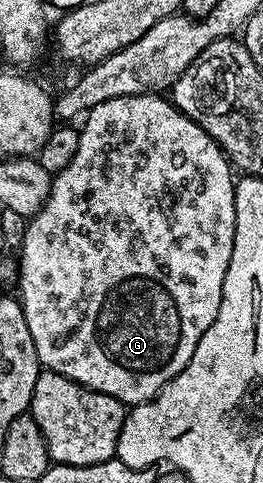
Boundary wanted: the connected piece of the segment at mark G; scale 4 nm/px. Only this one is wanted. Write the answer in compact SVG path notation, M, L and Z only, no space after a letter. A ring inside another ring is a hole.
M141 93L140 95L117 97L116 99L108 99L96 107L92 107L89 113L85 114L83 121L86 122L80 125L80 147L76 147L76 155L72 155L72 163L68 163L68 167L64 167L64 171L53 174L50 183L50 194L46 196L46 201L41 209L27 220L22 248L20 250L20 256L22 258L19 256L16 261L16 286L18 285L16 296L22 302L24 319L28 319L28 331L32 335L32 343L36 347L39 366L42 369L56 371L60 375L64 375L84 387L100 391L104 395L112 395L116 399L120 399L122 404L127 407L141 405L144 401L151 401L186 366L188 359L192 359L192 351L196 351L196 343L200 343L200 339L208 331L208 327L212 327L212 323L220 311L220 299L224 291L224 275L228 275L228 263L232 259L232 247L234 246L234 228L236 227L234 187L236 177L232 172L230 162L226 160L226 153L214 142L212 135L208 135L208 131L204 131L202 125L198 125L188 115L184 115L175 107L173 100L166 98L165 101L164 98L165 96L157 93Z

